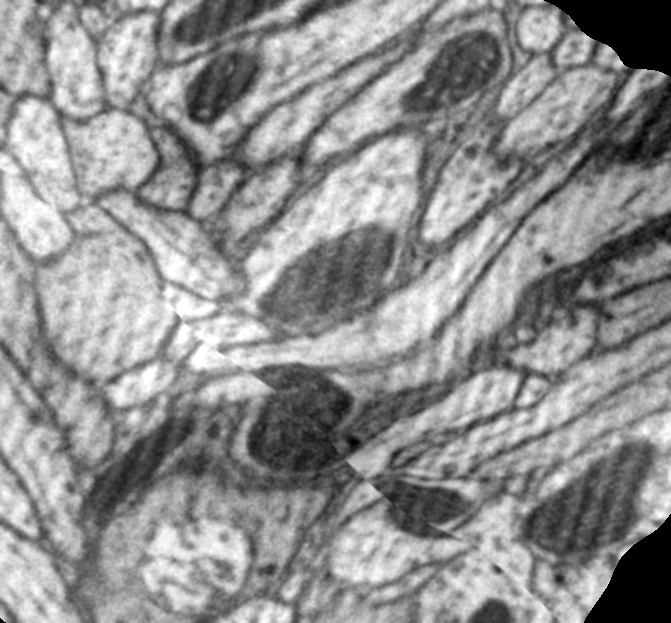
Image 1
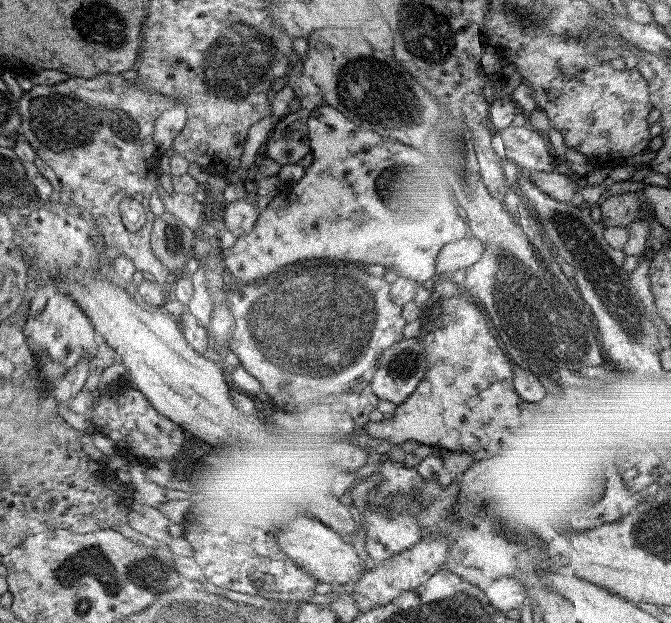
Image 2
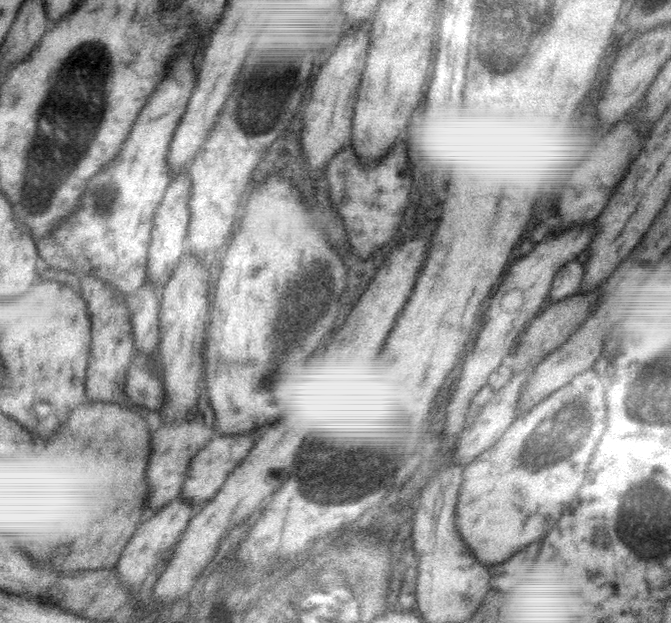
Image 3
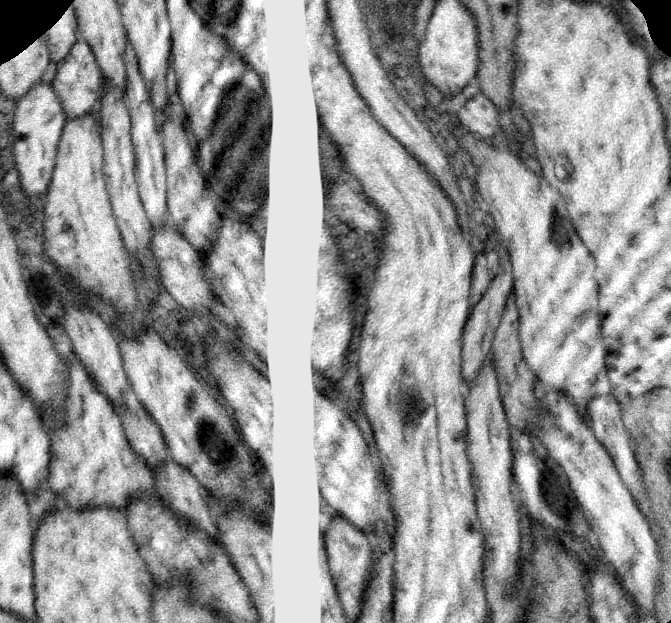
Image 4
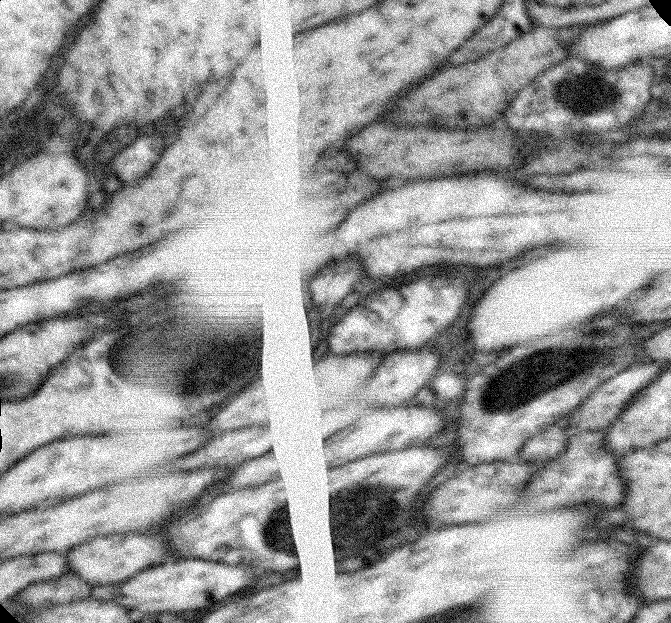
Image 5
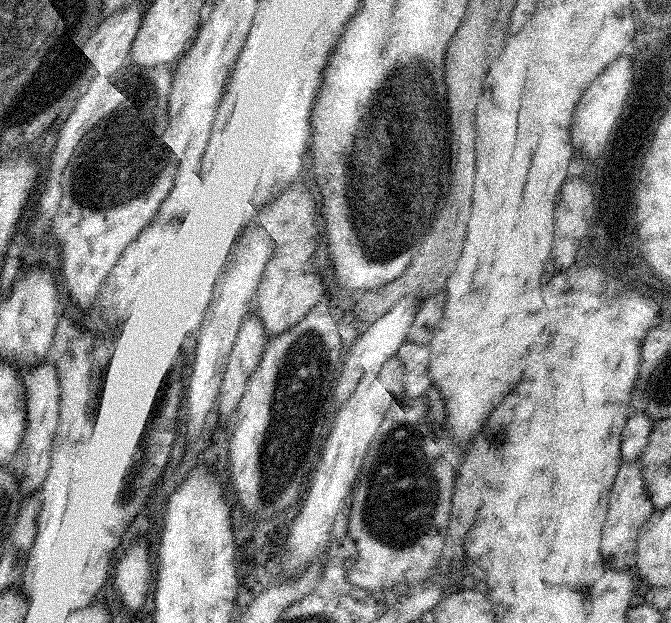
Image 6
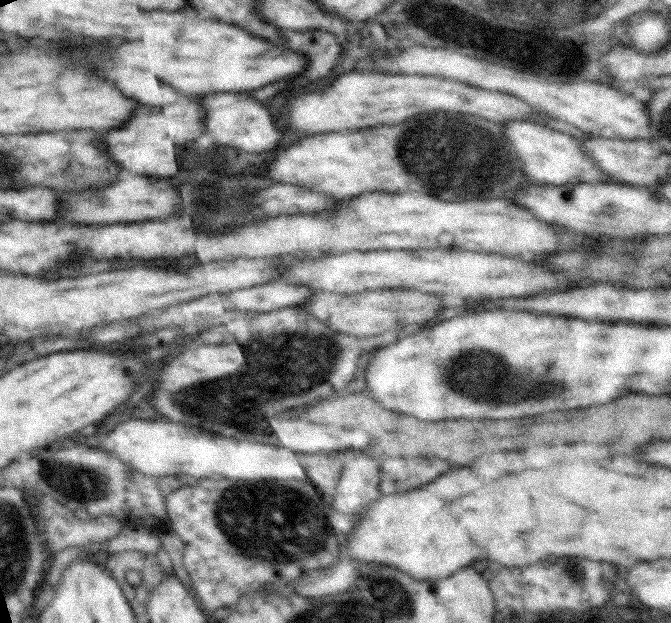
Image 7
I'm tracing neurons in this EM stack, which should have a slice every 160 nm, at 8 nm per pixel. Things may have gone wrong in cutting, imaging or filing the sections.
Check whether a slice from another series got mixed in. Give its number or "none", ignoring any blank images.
2

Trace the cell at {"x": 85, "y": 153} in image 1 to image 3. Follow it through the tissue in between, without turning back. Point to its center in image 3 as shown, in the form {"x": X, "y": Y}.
{"x": 44, "y": 342}

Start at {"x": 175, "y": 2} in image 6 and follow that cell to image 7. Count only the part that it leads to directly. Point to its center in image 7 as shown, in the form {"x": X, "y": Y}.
{"x": 549, "y": 157}

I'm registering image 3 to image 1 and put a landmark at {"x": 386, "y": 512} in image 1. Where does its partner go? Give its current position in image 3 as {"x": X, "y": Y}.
{"x": 476, "y": 479}

